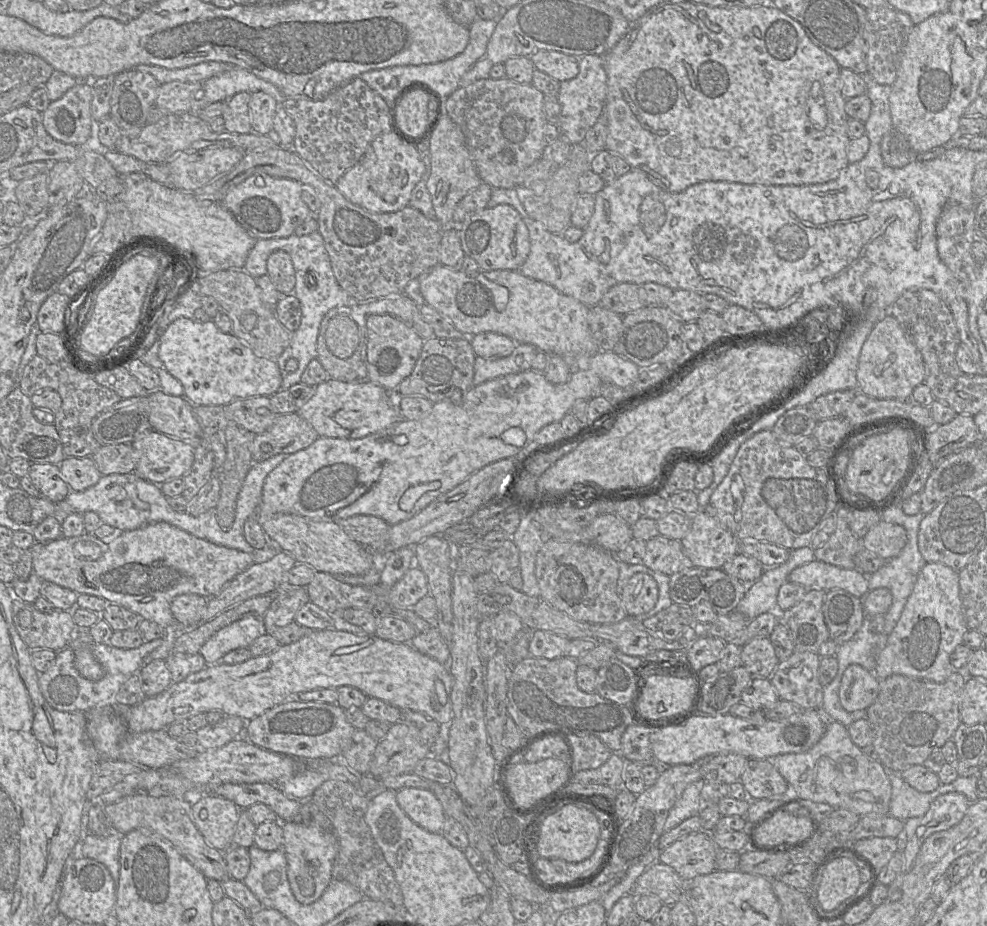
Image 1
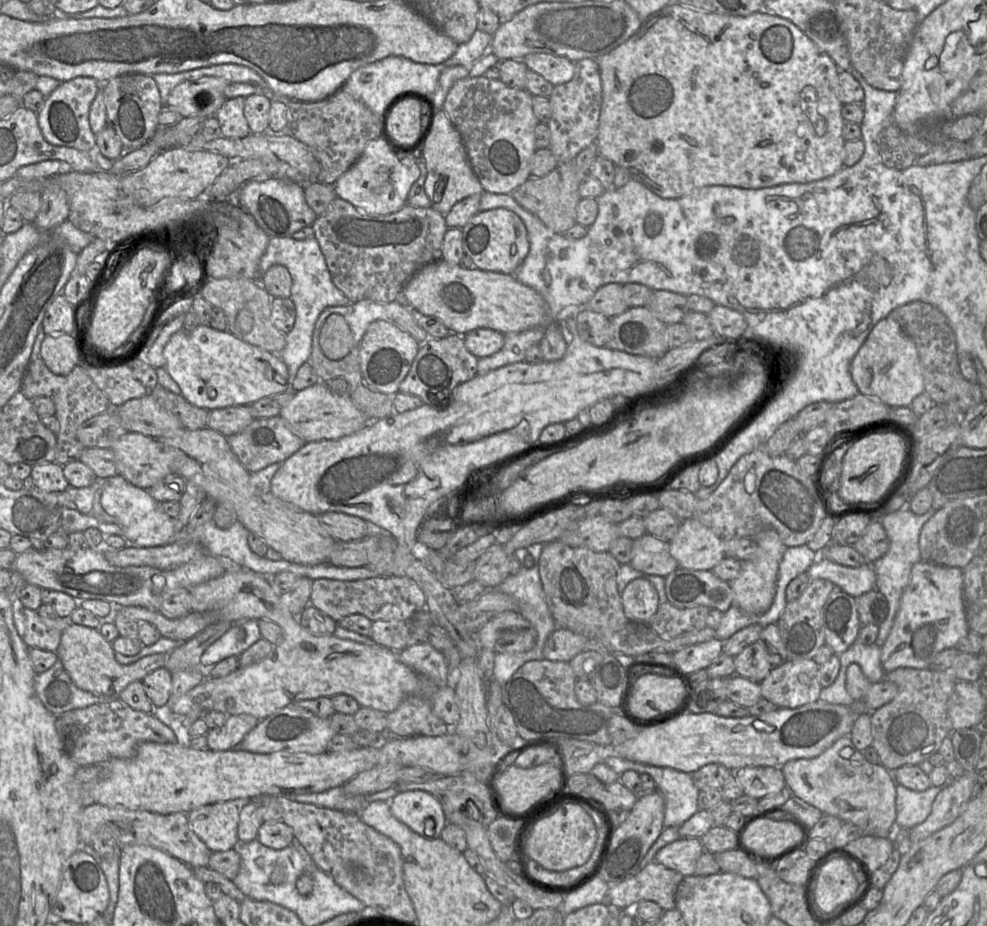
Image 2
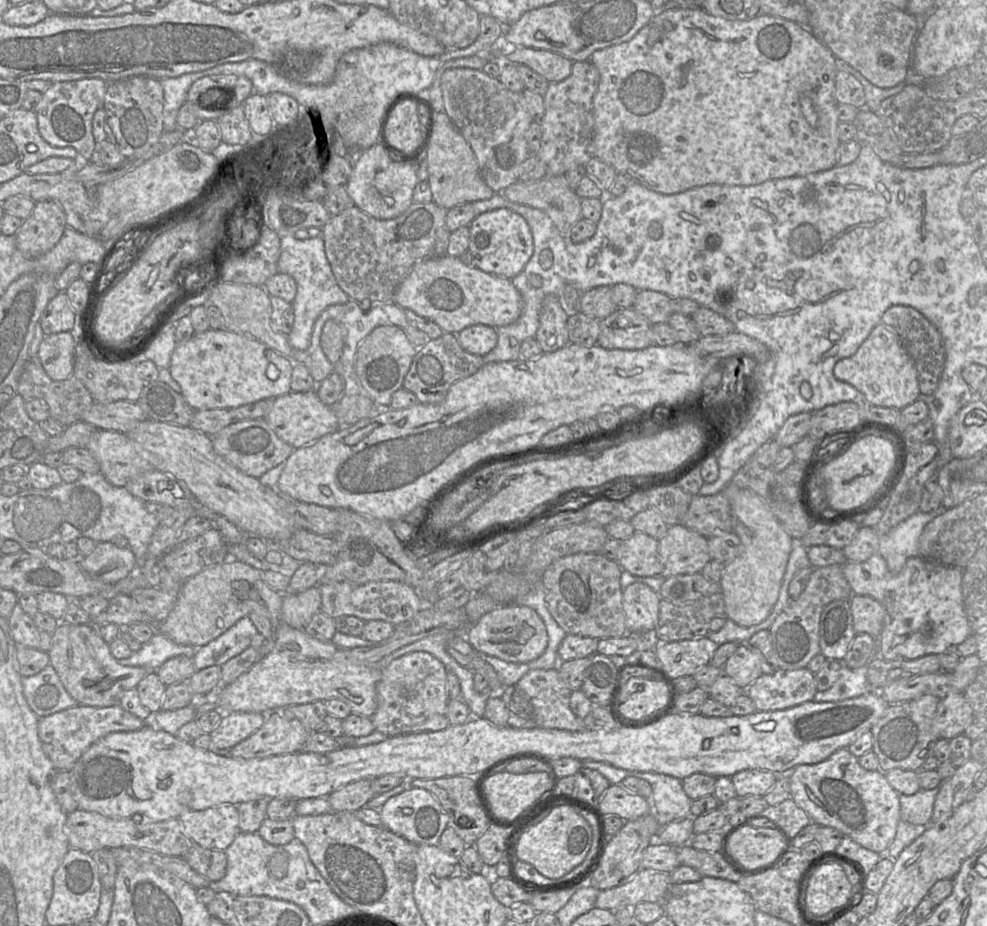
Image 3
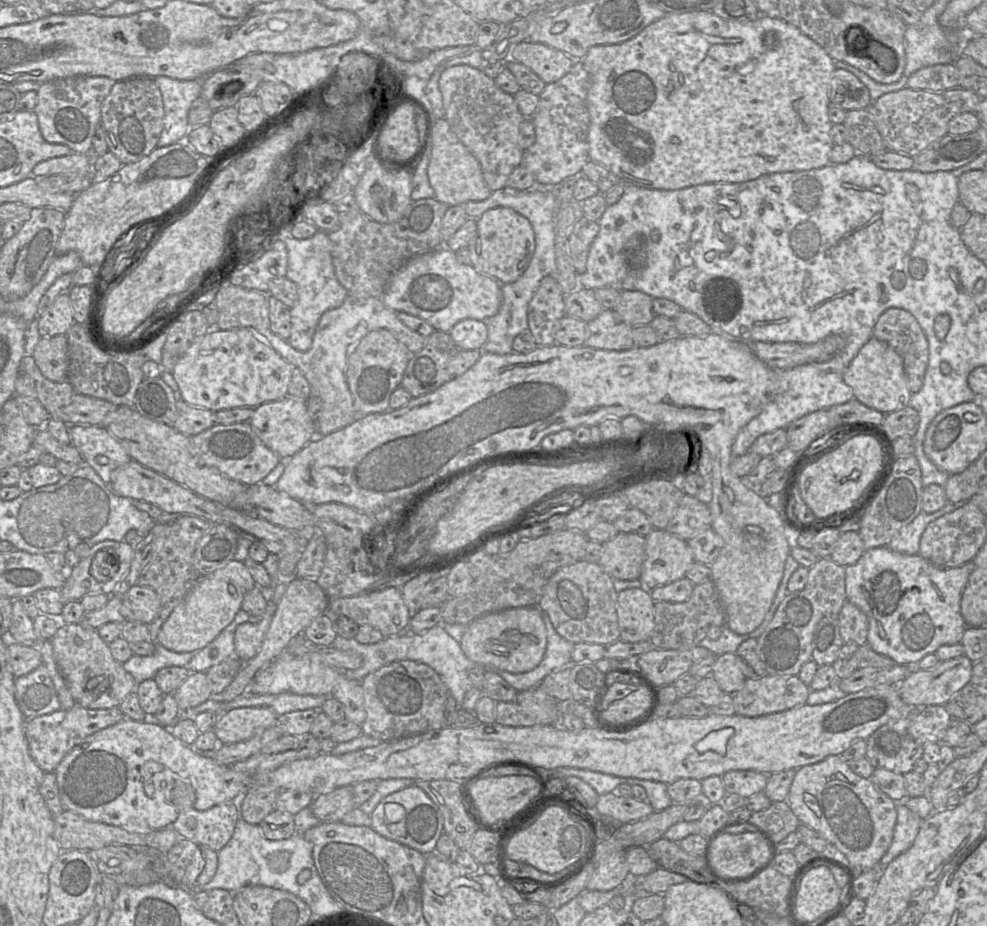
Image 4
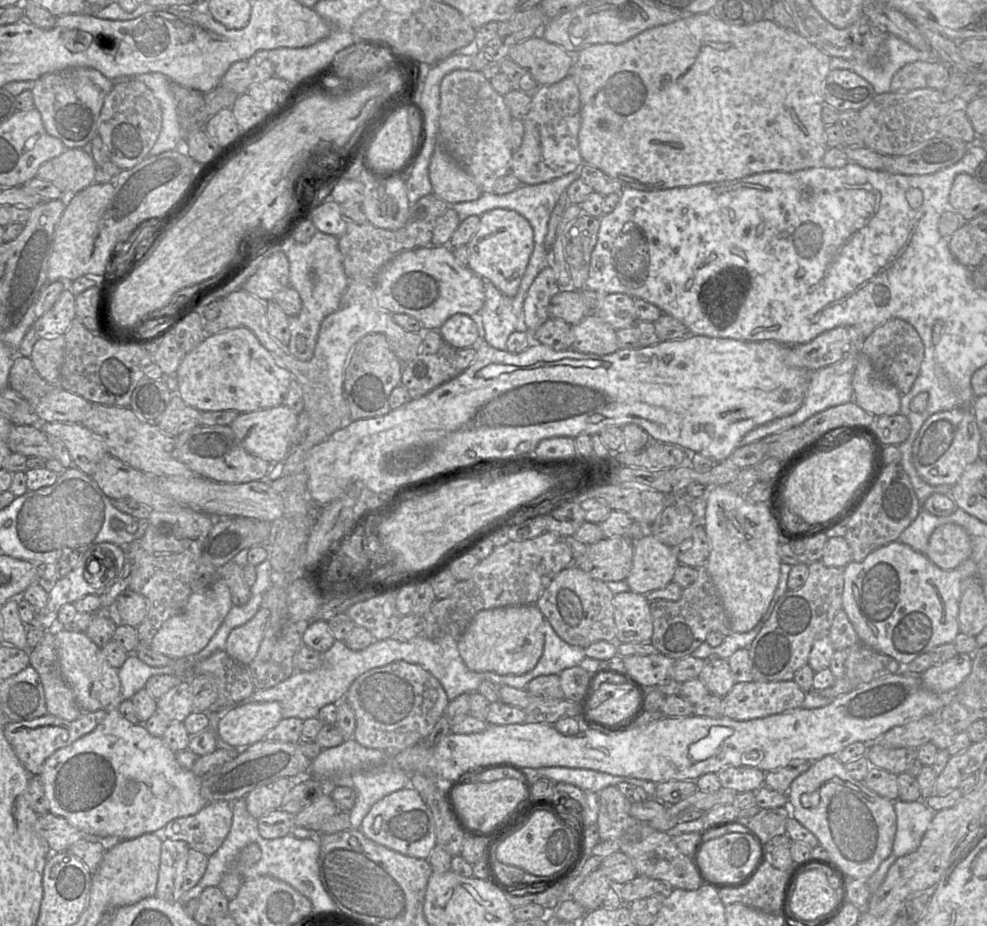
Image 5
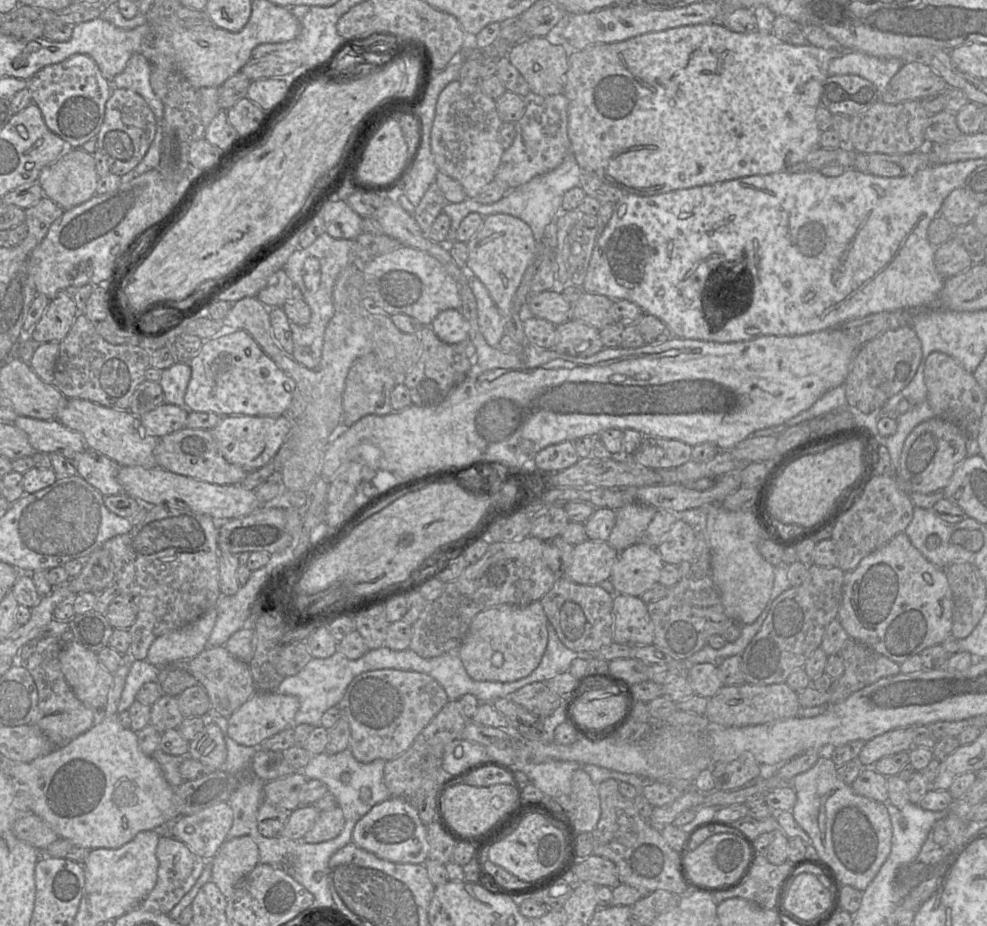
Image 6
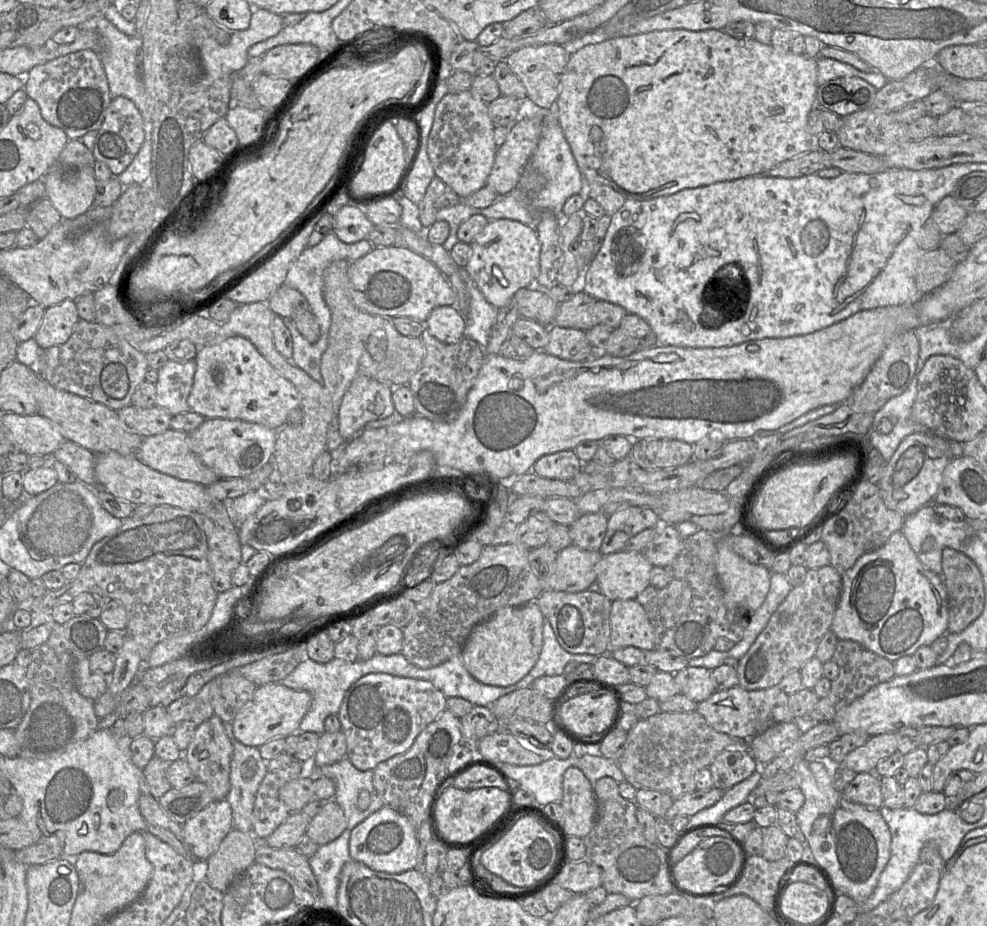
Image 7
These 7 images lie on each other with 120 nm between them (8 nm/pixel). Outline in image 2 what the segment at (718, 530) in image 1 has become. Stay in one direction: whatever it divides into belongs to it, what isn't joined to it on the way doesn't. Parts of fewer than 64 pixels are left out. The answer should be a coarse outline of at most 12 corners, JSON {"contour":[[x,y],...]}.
{"contour":[[694,517],[669,550],[678,567],[711,571],[723,539]]}

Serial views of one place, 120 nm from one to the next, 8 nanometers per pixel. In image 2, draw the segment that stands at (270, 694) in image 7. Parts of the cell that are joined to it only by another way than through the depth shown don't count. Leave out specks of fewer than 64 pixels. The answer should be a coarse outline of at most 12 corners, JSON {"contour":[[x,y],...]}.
{"contour":[[248,714],[227,716],[206,734],[208,749],[240,745],[258,722]]}

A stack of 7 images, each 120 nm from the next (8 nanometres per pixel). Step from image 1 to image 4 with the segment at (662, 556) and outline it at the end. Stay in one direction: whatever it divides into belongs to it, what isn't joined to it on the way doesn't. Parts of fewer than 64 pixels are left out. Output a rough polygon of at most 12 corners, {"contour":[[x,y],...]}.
{"contour":[[618,533],[598,564],[613,579],[639,579],[644,536]]}

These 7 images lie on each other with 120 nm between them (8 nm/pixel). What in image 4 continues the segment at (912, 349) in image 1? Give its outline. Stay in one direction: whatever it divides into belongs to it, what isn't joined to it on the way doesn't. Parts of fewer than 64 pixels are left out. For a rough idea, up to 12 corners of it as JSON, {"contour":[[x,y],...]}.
{"contour":[[874,337],[843,380],[885,415],[909,406],[902,357]]}

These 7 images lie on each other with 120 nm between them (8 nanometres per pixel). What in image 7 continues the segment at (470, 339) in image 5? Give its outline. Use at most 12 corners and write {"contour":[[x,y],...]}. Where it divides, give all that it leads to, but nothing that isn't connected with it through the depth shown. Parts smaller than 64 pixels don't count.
{"contour":[[455,305],[434,308],[421,323],[446,344],[459,342],[466,318]]}

